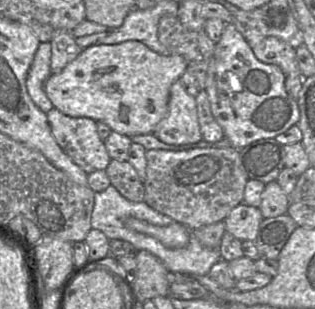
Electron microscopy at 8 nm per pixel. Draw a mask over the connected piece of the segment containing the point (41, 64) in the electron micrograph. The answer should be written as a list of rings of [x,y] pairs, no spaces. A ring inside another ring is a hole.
[[[40,42],[28,71],[26,88],[32,101],[44,113],[49,112],[53,108],[44,90],[44,84],[51,75],[50,62],[51,44],[49,42]]]

